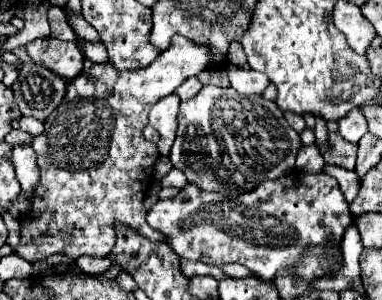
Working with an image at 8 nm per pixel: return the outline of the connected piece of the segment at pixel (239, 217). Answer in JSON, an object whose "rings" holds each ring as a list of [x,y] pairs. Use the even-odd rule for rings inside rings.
{"rings":[[[291,171],[279,179],[265,181],[257,185],[257,189],[241,193],[241,195],[221,195],[207,193],[197,189],[195,185],[185,185],[179,195],[173,199],[161,199],[147,213],[147,223],[167,235],[167,243],[171,249],[191,261],[203,261],[207,265],[225,265],[225,263],[241,263],[253,273],[257,273],[265,281],[273,281],[279,269],[287,269],[297,263],[299,255],[307,245],[321,245],[329,239],[341,239],[345,229],[353,223],[349,203],[345,201],[337,179],[327,173],[303,173]]]}

